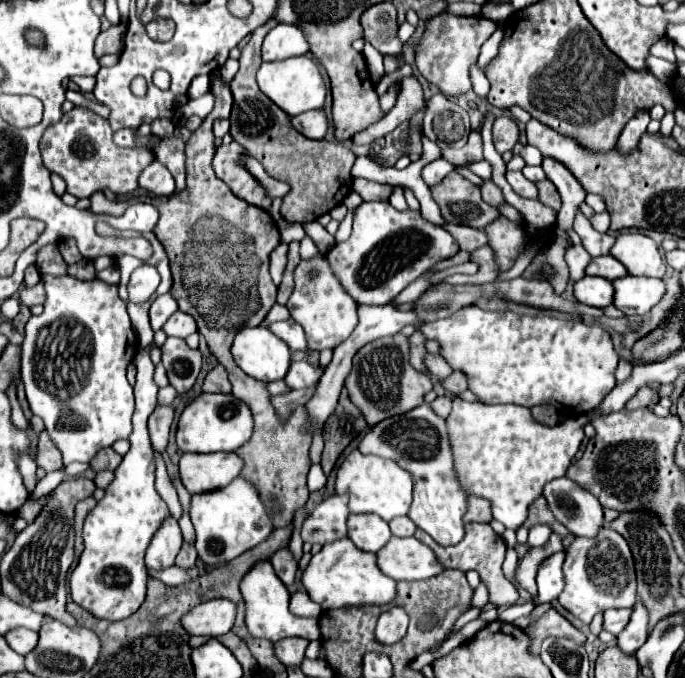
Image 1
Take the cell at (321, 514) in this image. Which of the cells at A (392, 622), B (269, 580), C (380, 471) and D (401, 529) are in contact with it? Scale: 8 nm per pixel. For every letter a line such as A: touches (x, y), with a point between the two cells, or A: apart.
A: apart
B: apart
C: touches (347, 500)
D: apart

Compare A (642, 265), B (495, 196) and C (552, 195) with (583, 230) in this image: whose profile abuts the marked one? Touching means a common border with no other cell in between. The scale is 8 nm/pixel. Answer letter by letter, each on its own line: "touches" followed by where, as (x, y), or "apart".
A: touches (612, 246)
B: apart
C: apart

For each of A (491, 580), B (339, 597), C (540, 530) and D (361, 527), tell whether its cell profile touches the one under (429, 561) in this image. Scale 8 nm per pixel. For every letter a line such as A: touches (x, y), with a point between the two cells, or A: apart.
A: touches (431, 550)
B: touches (382, 570)
C: apart
D: touches (384, 545)

